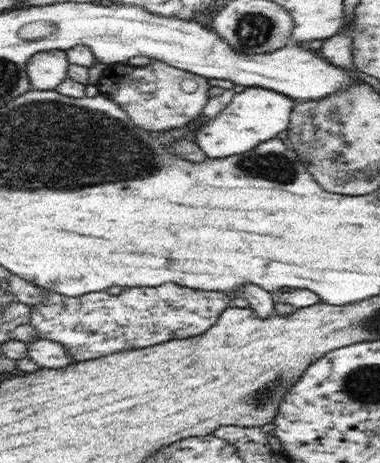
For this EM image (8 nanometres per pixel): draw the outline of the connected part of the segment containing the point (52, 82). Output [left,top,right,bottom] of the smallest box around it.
[26,50,69,90]

